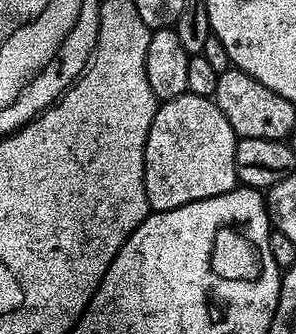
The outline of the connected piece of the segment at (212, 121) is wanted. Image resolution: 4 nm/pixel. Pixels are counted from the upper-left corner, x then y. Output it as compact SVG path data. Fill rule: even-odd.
M186 91L182 96L161 101L144 150L144 186L151 209L172 210L234 189L238 184L234 161L238 141L232 126L228 126L228 118L211 97Z

